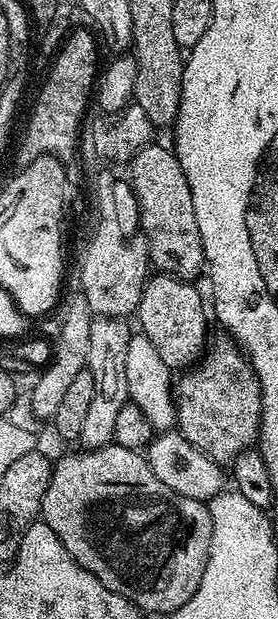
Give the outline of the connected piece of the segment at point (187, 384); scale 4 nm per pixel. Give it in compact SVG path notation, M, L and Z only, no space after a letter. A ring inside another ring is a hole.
M230 337L210 343L194 368L178 375L174 383L175 420L180 434L214 462L231 464L245 449L259 440L261 384L246 354Z

